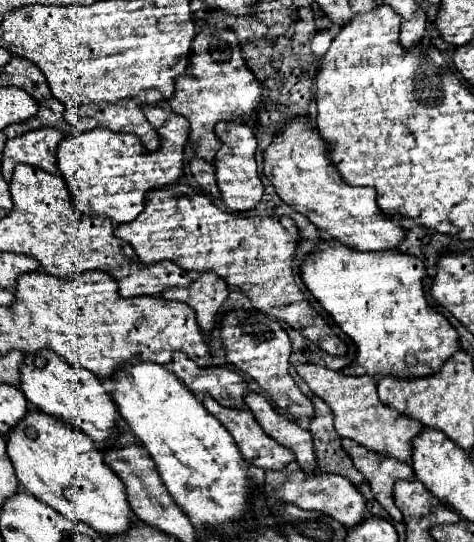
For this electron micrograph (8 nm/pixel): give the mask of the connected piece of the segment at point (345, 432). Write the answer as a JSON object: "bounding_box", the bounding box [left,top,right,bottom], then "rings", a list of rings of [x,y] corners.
{"bounding_box":[296,363,422,463],"rings":[[[302,363],[296,367],[302,381],[310,387],[314,395],[318,395],[334,413],[334,427],[340,437],[348,437],[380,455],[388,455],[398,461],[410,463],[412,457],[412,439],[422,431],[422,423],[400,415],[400,411],[384,405],[376,393],[376,381],[372,377],[354,377],[344,375],[340,371],[326,369],[314,363]]]}

